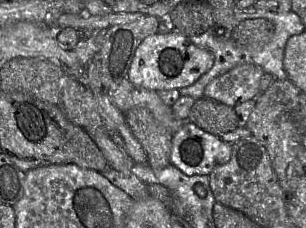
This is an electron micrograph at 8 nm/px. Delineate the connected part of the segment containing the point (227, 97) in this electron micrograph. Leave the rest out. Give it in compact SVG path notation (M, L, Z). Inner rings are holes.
M241 64L213 79L204 90L204 97L235 107L260 94L260 81L265 71L258 65Z

